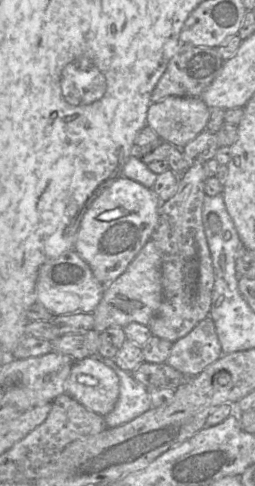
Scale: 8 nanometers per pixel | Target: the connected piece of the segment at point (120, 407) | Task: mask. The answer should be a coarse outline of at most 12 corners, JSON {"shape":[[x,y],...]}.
{"shape":[[91,356],[119,378],[119,397],[104,416],[108,428],[152,408],[148,389],[112,359]]}

